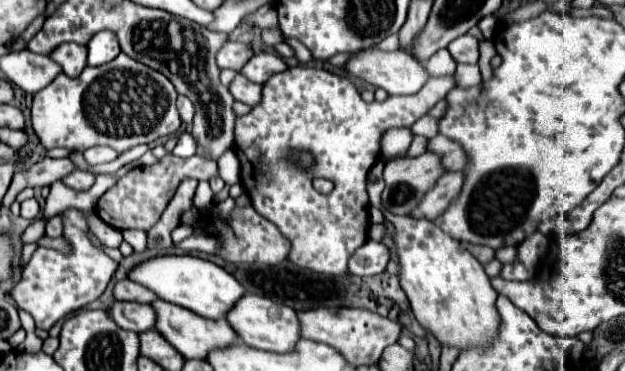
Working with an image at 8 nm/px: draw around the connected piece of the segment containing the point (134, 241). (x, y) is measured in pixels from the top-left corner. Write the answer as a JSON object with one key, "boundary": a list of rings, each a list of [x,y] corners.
{"boundary":[[[124,230],[122,231],[124,240],[128,242],[135,252],[143,252],[147,245],[147,234],[141,230]]]}

